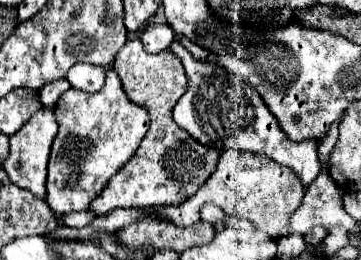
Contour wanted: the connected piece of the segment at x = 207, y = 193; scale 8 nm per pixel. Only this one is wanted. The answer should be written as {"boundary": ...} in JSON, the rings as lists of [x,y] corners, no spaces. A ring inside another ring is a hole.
{"boundary":[[[229,148],[221,154],[219,158],[219,166],[217,170],[211,174],[209,182],[205,182],[205,186],[189,200],[185,200],[181,206],[173,208],[173,206],[155,206],[155,208],[115,208],[105,216],[97,216],[89,226],[77,230],[77,228],[59,228],[57,232],[53,232],[51,236],[61,236],[61,238],[85,238],[85,234],[89,234],[89,230],[97,230],[97,226],[101,226],[101,230],[117,230],[117,228],[125,228],[133,222],[151,218],[151,220],[159,220],[159,222],[171,222],[175,226],[195,226],[199,224],[199,212],[205,204],[215,204],[221,210],[225,210],[227,214],[235,214],[239,218],[251,220],[257,224],[257,228],[265,234],[269,234],[271,238],[281,238],[287,236],[287,224],[289,224],[289,216],[293,210],[297,210],[301,206],[301,198],[303,198],[303,184],[299,182],[299,178],[285,166],[273,162],[271,158],[259,156],[259,154],[249,154],[243,152],[239,148]]]}

